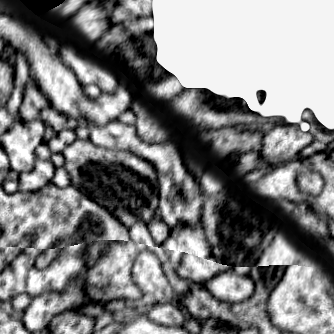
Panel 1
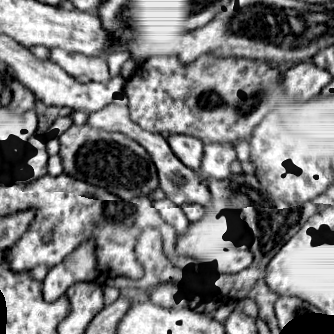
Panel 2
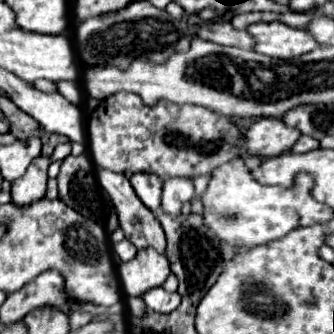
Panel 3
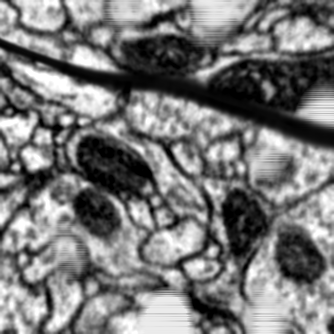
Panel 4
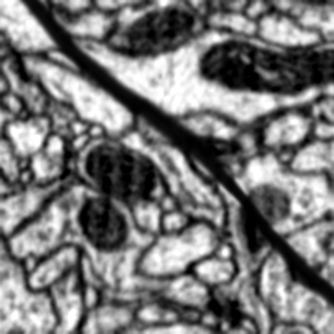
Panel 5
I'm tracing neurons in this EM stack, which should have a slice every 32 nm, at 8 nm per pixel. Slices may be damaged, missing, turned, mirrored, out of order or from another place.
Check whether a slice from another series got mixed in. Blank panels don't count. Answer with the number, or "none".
none

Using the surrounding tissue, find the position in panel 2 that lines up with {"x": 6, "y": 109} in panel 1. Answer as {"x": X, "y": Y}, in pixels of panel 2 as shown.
{"x": 0, "y": 105}

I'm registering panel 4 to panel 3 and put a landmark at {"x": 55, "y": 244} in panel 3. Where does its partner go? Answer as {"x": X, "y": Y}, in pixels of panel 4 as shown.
{"x": 69, "y": 210}

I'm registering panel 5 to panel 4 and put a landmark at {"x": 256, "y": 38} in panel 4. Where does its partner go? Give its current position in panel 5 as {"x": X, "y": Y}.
{"x": 246, "y": 20}

